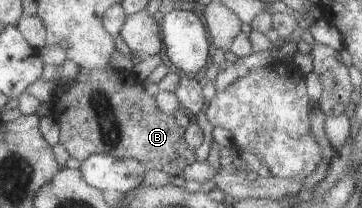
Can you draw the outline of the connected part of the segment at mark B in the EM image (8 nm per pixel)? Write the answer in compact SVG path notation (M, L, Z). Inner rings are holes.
M110 67L79 71L76 83L59 94L53 102L54 118L60 125L59 142L66 146L69 154L79 161L87 160L92 154L105 153L119 158L140 160L147 170L162 170L170 175L180 176L197 161L196 149L186 139L186 128L179 126L175 116L160 109L156 97L145 90L145 82L133 71Z

